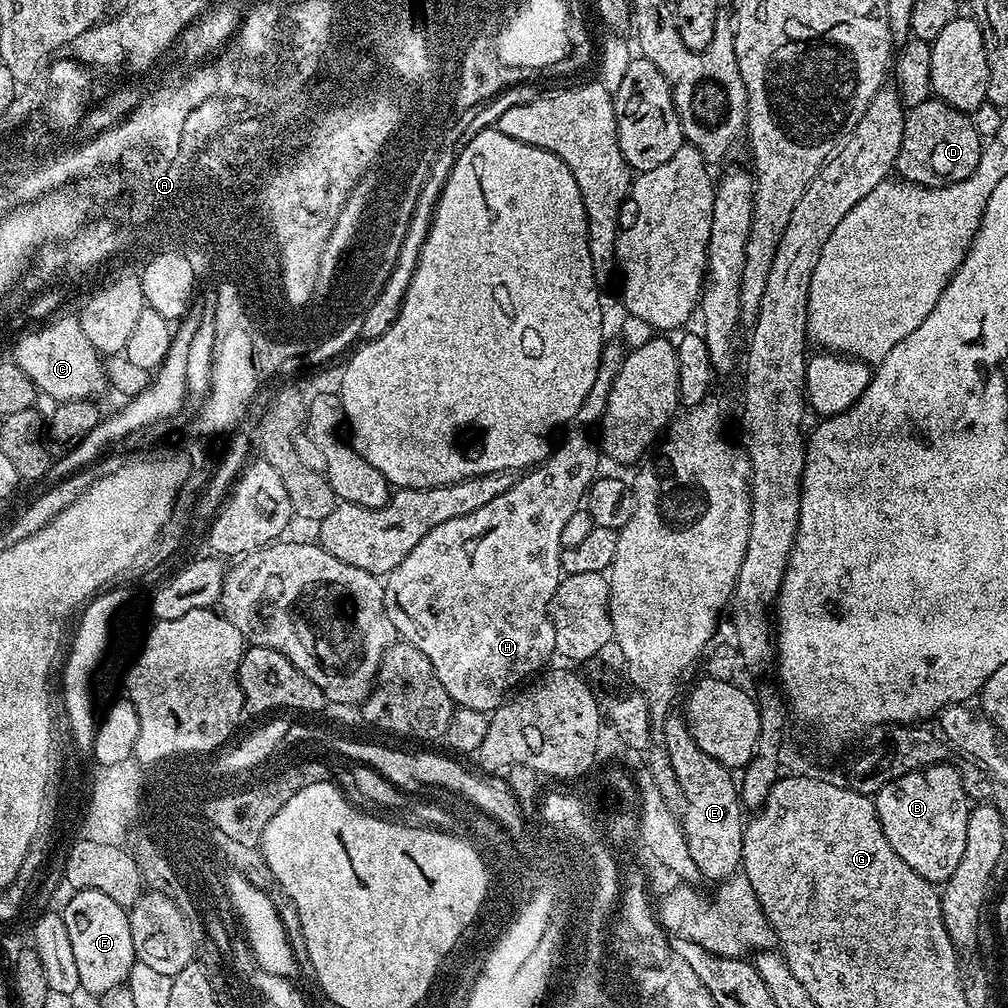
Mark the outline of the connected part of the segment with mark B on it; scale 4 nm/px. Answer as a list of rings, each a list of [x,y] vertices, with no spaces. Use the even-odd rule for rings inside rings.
[[[952,762],[931,764],[928,768],[919,768],[910,774],[902,774],[902,778],[894,778],[882,790],[874,794],[878,822],[882,822],[882,832],[890,842],[890,848],[914,874],[922,874],[931,884],[940,886],[954,874],[958,861],[966,850],[966,822],[970,811],[969,793],[964,787],[964,779],[960,777],[960,768]]]

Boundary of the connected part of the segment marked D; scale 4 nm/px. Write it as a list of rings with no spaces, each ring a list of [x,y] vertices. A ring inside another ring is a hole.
[[[930,98],[908,108],[904,117],[902,146],[898,150],[895,171],[899,179],[924,188],[941,188],[968,180],[976,172],[982,151],[980,132],[972,125],[973,117],[959,112],[944,100]]]

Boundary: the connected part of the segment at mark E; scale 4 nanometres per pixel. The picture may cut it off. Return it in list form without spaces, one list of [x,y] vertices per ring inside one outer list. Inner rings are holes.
[[[669,714],[666,718],[666,745],[670,763],[684,791],[687,807],[682,813],[682,827],[686,846],[690,846],[690,858],[694,858],[694,866],[698,866],[705,881],[719,882],[737,875],[744,858],[746,816],[743,816],[745,813],[733,773],[710,758],[702,746],[698,746],[683,715]]]

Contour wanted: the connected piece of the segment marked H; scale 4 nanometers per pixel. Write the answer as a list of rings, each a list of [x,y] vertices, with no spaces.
[[[605,343],[594,386],[590,386],[586,402],[582,402],[578,414],[574,414],[570,427],[563,433],[564,441],[549,451],[547,460],[525,471],[506,494],[498,494],[498,498],[486,502],[486,506],[474,510],[474,514],[462,514],[462,518],[450,518],[434,526],[386,577],[384,601],[394,630],[403,643],[414,645],[430,658],[430,666],[434,666],[438,682],[446,686],[453,705],[485,714],[495,712],[509,695],[508,688],[515,689],[535,677],[556,652],[556,631],[550,609],[554,590],[558,590],[562,579],[562,529],[570,514],[581,507],[592,481],[601,471],[602,452],[594,433],[604,419],[616,371],[626,355],[625,345],[615,343]]]

